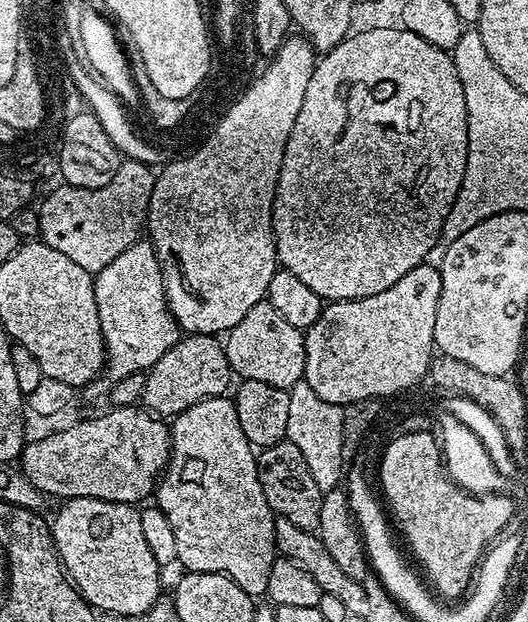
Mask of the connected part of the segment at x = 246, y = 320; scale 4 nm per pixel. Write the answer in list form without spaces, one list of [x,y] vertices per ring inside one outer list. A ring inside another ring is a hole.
[[[269,301],[252,305],[248,314],[230,331],[225,332],[224,346],[231,372],[239,380],[264,381],[264,385],[291,388],[306,374],[306,336],[288,325]]]

